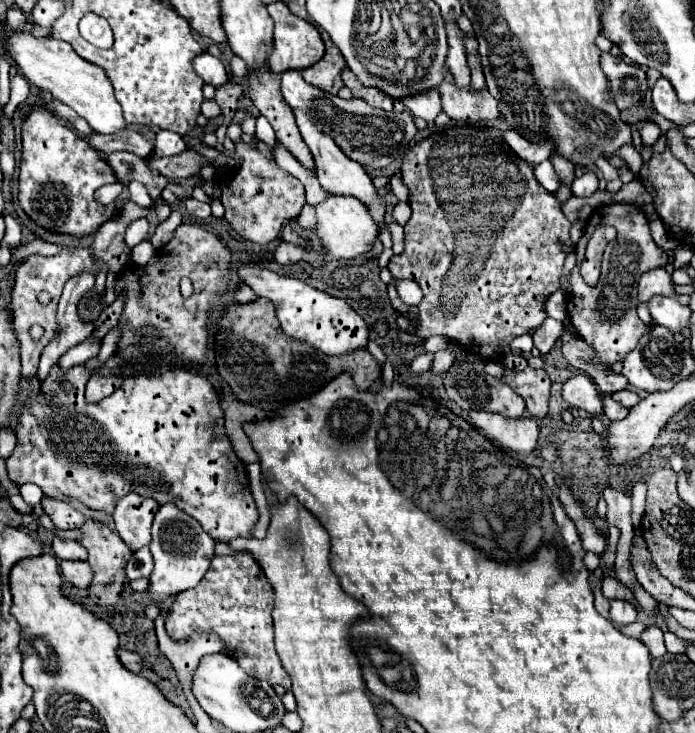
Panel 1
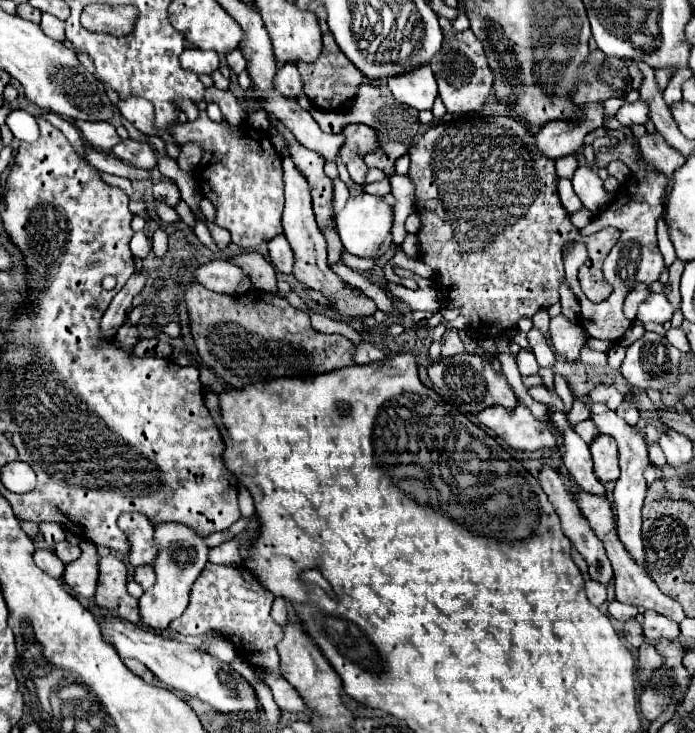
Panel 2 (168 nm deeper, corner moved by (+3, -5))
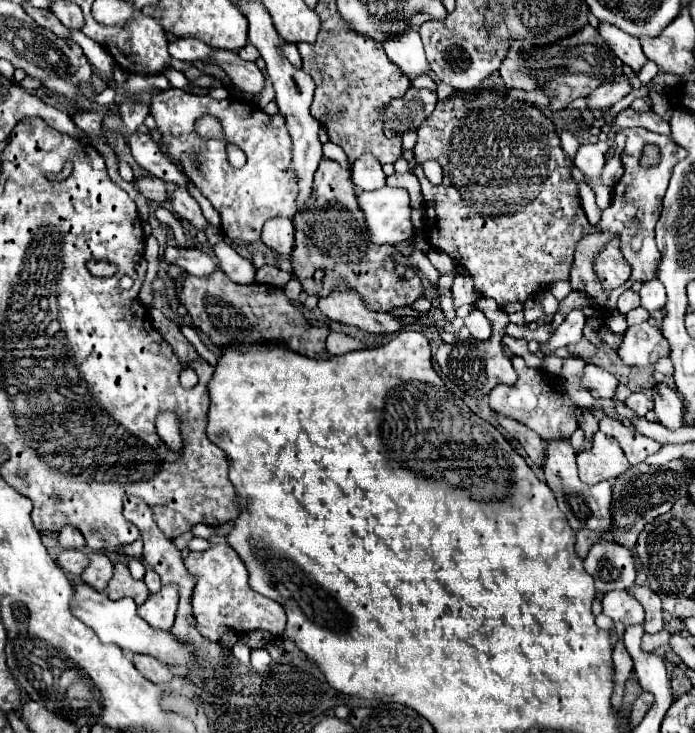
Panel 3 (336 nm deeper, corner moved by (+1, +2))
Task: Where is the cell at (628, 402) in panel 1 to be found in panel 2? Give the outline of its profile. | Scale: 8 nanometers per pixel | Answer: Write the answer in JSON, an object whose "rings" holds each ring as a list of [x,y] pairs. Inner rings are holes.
{"rings":[[[605,384],[595,386],[595,388],[589,392],[589,398],[591,398],[593,402],[605,404],[609,410],[617,410],[617,406],[623,402],[623,394],[621,394],[619,390],[615,390],[613,386],[605,386]]]}

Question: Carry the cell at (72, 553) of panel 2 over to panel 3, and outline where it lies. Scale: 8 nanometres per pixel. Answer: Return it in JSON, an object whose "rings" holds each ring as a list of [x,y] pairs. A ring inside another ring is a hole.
{"rings":[[[63,527],[59,531],[59,545],[65,549],[83,549],[85,547],[85,539],[83,535],[75,529],[75,527]]]}

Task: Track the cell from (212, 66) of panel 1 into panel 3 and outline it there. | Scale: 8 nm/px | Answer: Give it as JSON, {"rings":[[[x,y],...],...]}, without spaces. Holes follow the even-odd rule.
{"rings":[[[183,37],[183,39],[177,39],[177,41],[169,43],[169,53],[175,59],[181,59],[181,61],[205,61],[205,59],[211,57],[213,47],[205,45],[199,39]]]}

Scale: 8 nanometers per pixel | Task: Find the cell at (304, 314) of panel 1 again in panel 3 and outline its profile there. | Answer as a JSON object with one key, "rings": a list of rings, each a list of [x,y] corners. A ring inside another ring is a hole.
{"rings":[[[169,246],[165,249],[165,263],[177,265],[181,269],[187,269],[187,273],[197,275],[197,277],[207,277],[215,273],[217,265],[215,261],[198,248],[182,248],[179,246]]]}

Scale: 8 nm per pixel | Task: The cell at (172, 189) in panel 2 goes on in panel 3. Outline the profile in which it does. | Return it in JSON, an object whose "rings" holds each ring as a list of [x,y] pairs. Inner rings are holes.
{"rings":[[[175,185],[175,189],[169,193],[169,203],[173,207],[173,211],[177,215],[181,215],[183,219],[187,219],[191,225],[195,225],[197,229],[203,229],[207,225],[197,201],[187,193],[187,189]]]}

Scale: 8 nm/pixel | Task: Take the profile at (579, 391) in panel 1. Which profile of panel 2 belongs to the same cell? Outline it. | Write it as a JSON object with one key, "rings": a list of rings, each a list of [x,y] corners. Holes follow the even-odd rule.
{"rings":[[[591,404],[591,412],[593,412],[591,420],[597,424],[597,428],[603,434],[613,436],[619,444],[621,478],[615,482],[615,488],[613,488],[613,502],[615,502],[615,510],[617,510],[617,532],[619,532],[621,542],[625,544],[625,548],[633,556],[633,560],[639,566],[645,566],[645,550],[643,550],[643,542],[641,542],[641,508],[643,508],[643,500],[645,500],[645,492],[647,492],[647,482],[643,478],[643,470],[649,464],[647,444],[643,440],[643,434],[635,426],[629,426],[613,410],[609,410],[601,404]]]}

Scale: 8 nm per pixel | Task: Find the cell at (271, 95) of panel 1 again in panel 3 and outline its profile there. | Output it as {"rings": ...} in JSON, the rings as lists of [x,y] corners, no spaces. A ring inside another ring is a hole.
{"rings":[[[323,157],[315,173],[313,193],[307,203],[307,213],[301,219],[299,231],[295,225],[295,249],[291,263],[293,275],[301,281],[303,289],[309,295],[325,297],[333,289],[337,279],[345,279],[353,289],[361,293],[367,307],[371,307],[373,311],[391,311],[393,307],[411,305],[415,299],[423,297],[423,285],[409,267],[395,265],[391,261],[393,251],[393,245],[375,245],[369,241],[363,213],[357,207],[351,173],[345,171],[339,163]],[[315,269],[325,271],[321,285],[315,285],[313,281]]]}

